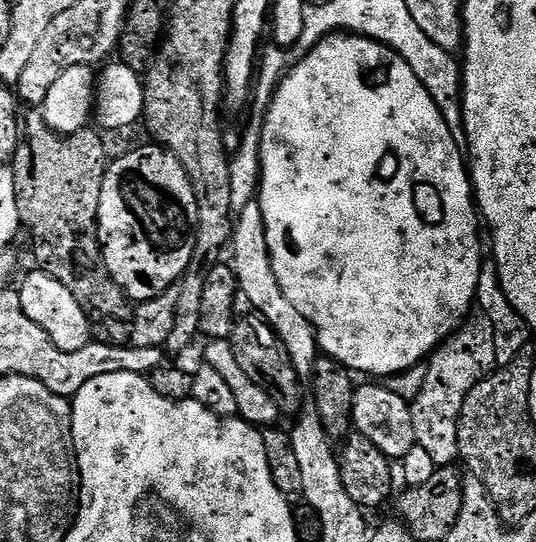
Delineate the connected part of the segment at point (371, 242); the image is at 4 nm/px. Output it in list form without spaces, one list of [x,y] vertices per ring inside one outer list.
[[[336,33],[321,40],[313,50],[306,52],[300,59],[303,60],[300,63],[298,60],[288,70],[287,74],[283,76],[283,80],[279,83],[279,88],[275,90],[272,104],[269,105],[268,119],[265,121],[264,132],[261,133],[257,202],[261,205],[261,217],[265,219],[265,237],[269,241],[269,257],[273,261],[273,273],[277,273],[277,281],[281,285],[285,297],[289,297],[289,305],[293,305],[293,309],[297,309],[297,313],[301,313],[301,317],[305,317],[314,325],[315,336],[318,337],[322,354],[326,358],[335,359],[337,362],[342,363],[352,373],[360,371],[363,375],[394,377],[400,375],[402,371],[409,370],[410,367],[420,366],[440,344],[446,342],[458,330],[460,324],[467,319],[471,311],[469,310],[470,307],[473,307],[476,302],[475,290],[477,289],[481,266],[481,258],[479,259],[481,216],[477,210],[473,194],[469,167],[465,162],[464,152],[457,145],[457,141],[453,141],[453,137],[449,133],[449,125],[445,125],[445,117],[441,117],[441,109],[437,109],[437,105],[433,101],[433,97],[429,97],[425,85],[421,85],[421,81],[417,81],[417,73],[413,73],[413,69],[409,69],[409,65],[405,65],[403,58],[393,48],[386,47],[386,45],[378,43],[375,39],[366,39],[363,35]]]

